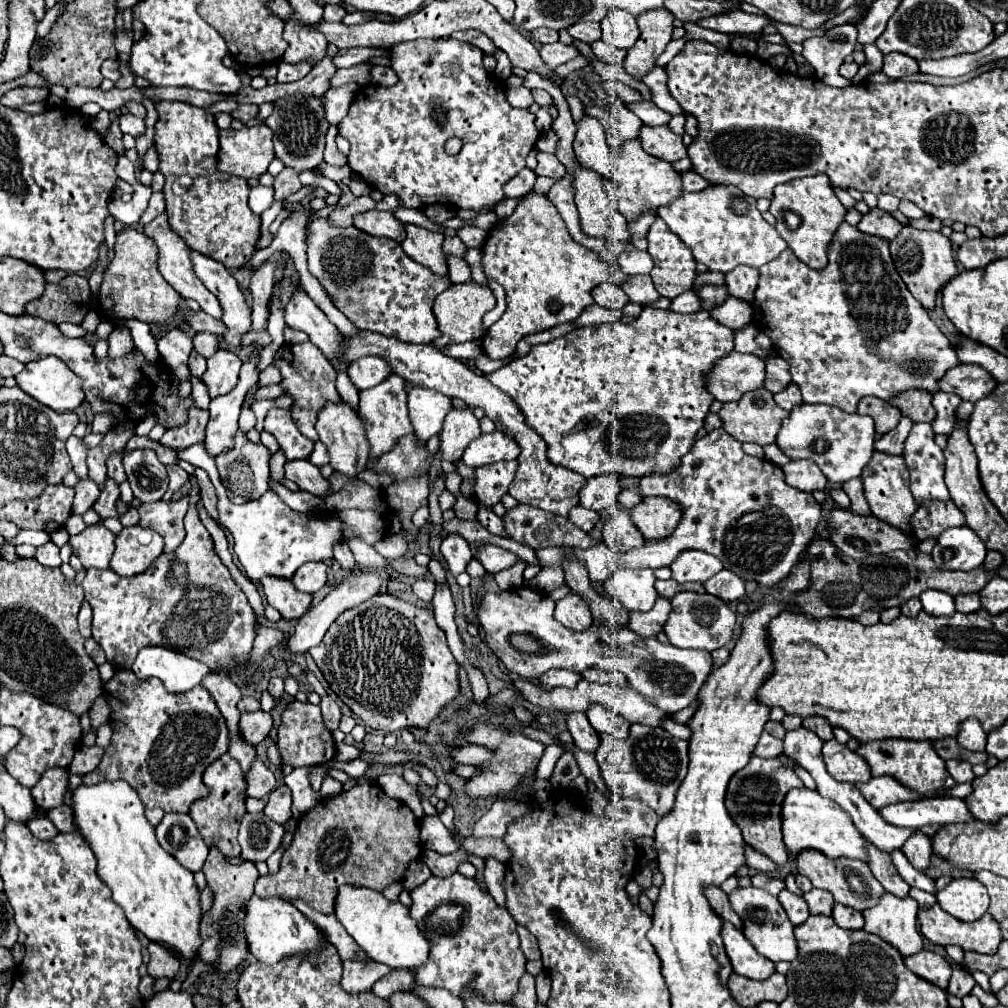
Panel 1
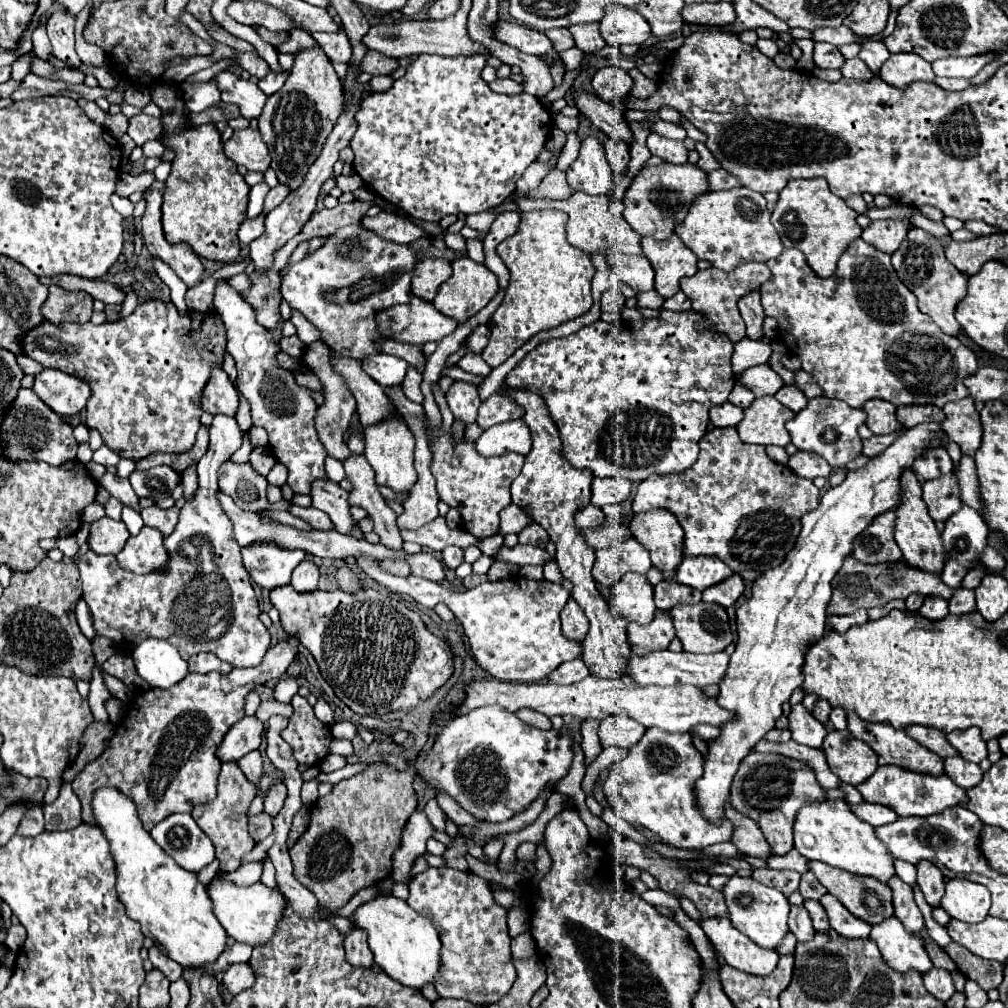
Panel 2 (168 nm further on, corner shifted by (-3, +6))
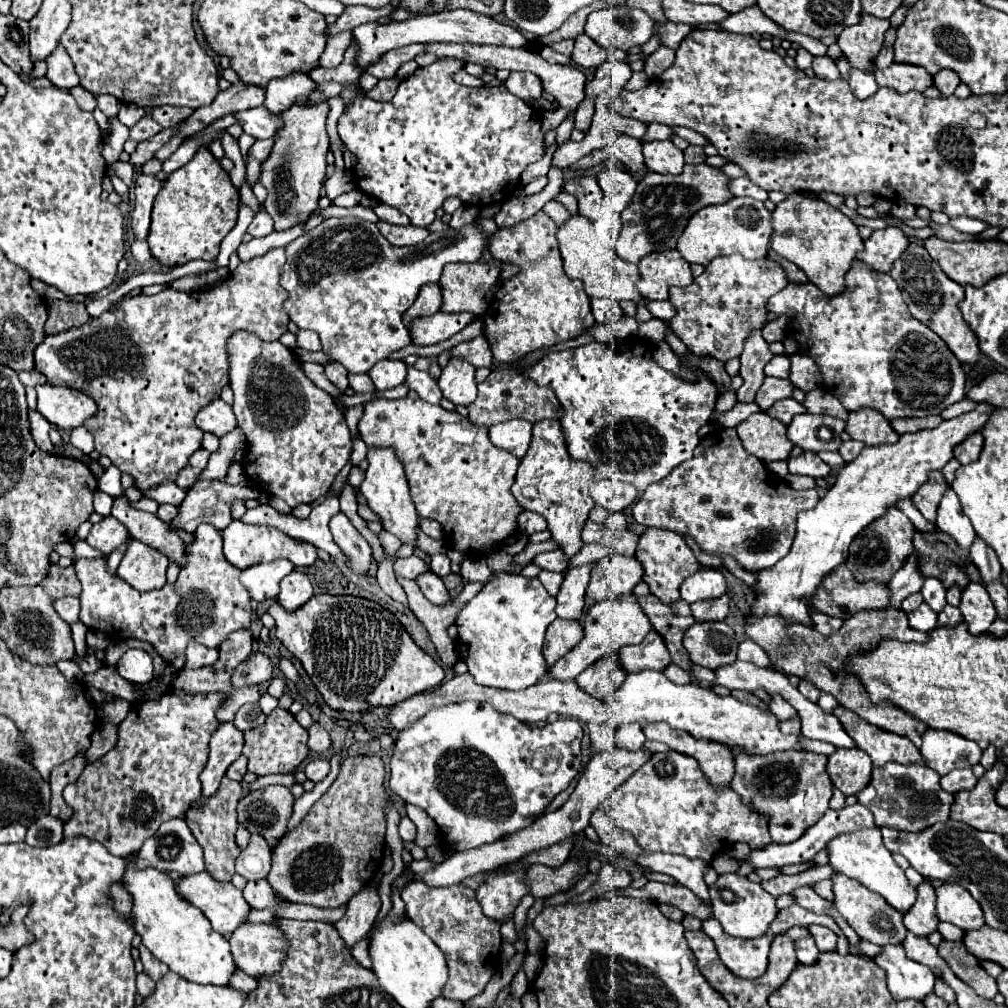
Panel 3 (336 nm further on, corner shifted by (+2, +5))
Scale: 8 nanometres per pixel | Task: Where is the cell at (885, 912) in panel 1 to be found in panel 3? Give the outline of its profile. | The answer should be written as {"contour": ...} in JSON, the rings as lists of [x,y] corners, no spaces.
{"contour":[[[882,946],[882,954],[874,960],[886,970],[888,990],[896,1000],[924,1000],[932,992],[936,976],[928,966],[912,962],[902,946]]]}

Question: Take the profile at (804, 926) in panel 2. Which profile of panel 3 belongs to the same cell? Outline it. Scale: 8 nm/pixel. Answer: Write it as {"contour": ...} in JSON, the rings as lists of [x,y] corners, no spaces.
{"contour":[[[806,936],[806,938],[800,938],[796,940],[796,954],[798,954],[798,962],[802,964],[814,964],[816,958],[818,958],[818,948],[812,940],[812,936]]]}

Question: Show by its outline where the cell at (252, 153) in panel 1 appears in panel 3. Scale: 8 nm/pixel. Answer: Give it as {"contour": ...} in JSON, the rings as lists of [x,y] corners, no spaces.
{"contour":[[[256,140],[252,148],[248,150],[246,158],[256,158],[258,162],[264,162],[272,150],[272,140]]]}

